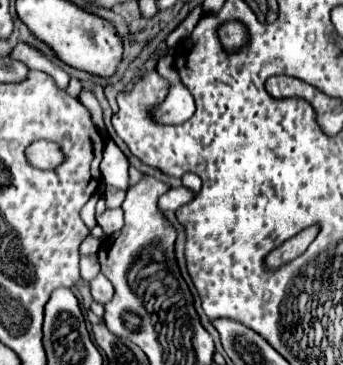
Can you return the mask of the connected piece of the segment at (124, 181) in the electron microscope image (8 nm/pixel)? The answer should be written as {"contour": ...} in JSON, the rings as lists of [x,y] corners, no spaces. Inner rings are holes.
{"contour":[[[108,141],[104,147],[104,159],[100,163],[100,173],[106,185],[126,191],[128,189],[128,159],[114,141]]]}

